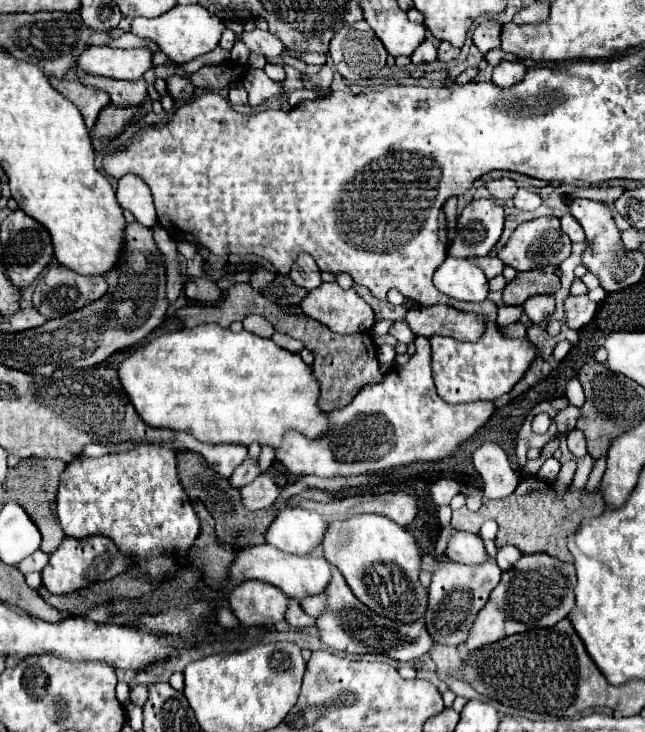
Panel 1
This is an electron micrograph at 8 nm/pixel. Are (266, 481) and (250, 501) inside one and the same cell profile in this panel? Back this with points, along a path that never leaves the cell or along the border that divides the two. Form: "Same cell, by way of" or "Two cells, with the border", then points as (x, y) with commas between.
Same cell, by way of (260, 479)

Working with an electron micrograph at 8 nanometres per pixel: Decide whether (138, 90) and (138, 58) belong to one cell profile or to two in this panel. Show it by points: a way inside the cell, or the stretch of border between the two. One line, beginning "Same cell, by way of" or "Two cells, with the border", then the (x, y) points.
Two cells, with the border (75, 71), (81, 72), (81, 74), (97, 75), (100, 77), (109, 77), (110, 79), (124, 81), (137, 81), (138, 79), (143, 79)

